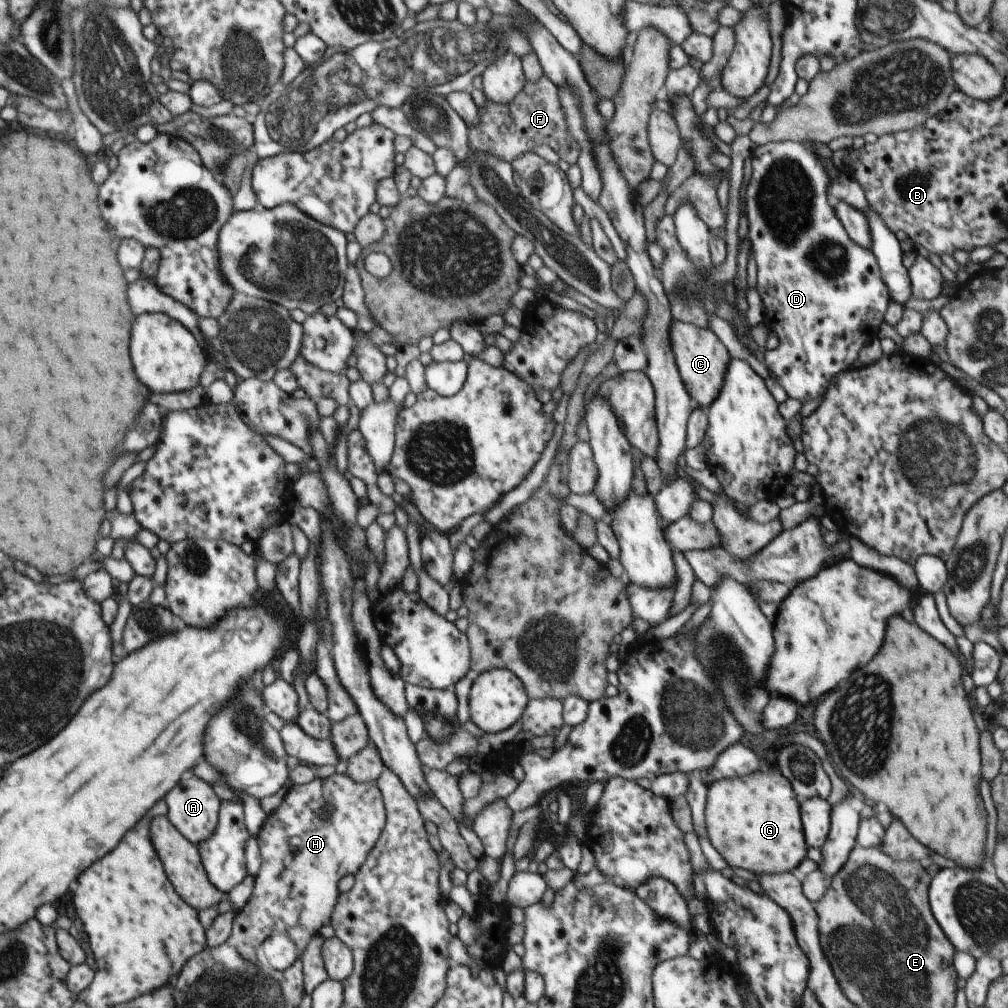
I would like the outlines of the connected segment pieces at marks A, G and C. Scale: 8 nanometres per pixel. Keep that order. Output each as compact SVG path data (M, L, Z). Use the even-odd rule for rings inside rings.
M189 771L184 782L180 782L180 786L176 786L176 790L172 790L172 794L168 794L166 802L168 802L167 818L178 828L180 834L186 836L196 846L198 842L207 841L208 838L211 838L218 829L222 800L216 795L211 784L204 782L193 771Z
M770 769L768 773L757 771L746 776L711 781L704 812L707 834L712 846L734 868L743 868L756 875L793 872L807 858L799 806L800 799L779 770Z
M675 321L670 328L671 348L676 358L676 366L680 372L680 378L686 386L686 392L702 410L718 398L722 384L724 384L724 374L730 362L730 354L716 334L709 328L699 328L691 323Z

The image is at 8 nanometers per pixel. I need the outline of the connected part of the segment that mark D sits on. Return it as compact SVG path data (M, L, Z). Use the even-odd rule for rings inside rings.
M783 141L758 145L752 156L752 178L746 191L746 217L748 217L748 240L752 244L752 253L757 265L757 284L756 288L764 307L767 309L765 322L770 331L778 335L779 345L774 350L765 350L764 359L766 366L776 376L774 380L785 390L788 398L792 398L802 404L822 397L828 389L828 384L836 374L850 369L850 365L858 359L860 350L863 349L873 339L877 339L879 325L884 321L884 312L888 308L891 297L888 288L884 286L880 278L880 268L874 258L874 254L868 248L859 246L850 239L844 230L844 226L834 214L832 200L829 197L829 186L831 177L828 175L825 165L813 149L812 141Z

